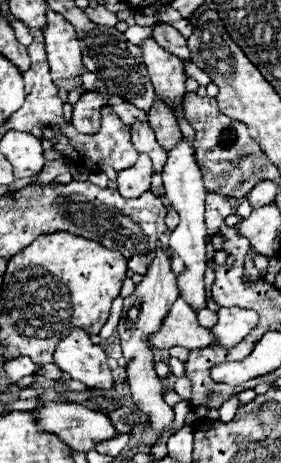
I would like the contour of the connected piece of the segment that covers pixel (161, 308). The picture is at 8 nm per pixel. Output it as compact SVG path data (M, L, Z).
M156 244L156 256L150 262L146 276L142 276L142 280L136 284L134 292L128 298L124 298L124 310L120 316L120 324L116 328L120 334L120 346L122 346L124 358L128 362L126 372L128 372L128 382L132 388L134 404L138 404L138 408L148 414L148 418L156 430L170 432L170 434L172 434L174 410L162 398L162 384L154 370L148 336L160 328L164 316L168 314L168 310L176 302L176 298L178 298L178 286L176 286L176 276L170 270L170 254L162 248L162 244Z

